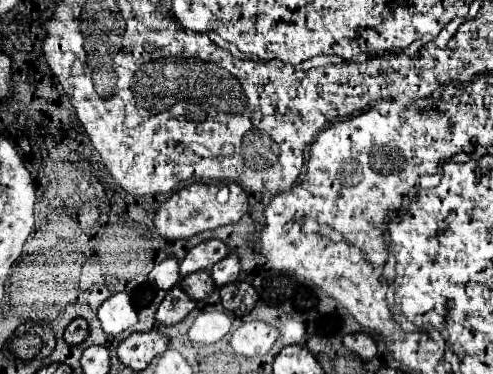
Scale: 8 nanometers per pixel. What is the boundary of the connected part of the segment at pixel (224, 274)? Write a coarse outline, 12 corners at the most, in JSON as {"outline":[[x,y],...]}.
{"outline":[[229,253],[213,265],[217,287],[233,283],[241,271],[239,259]]}

